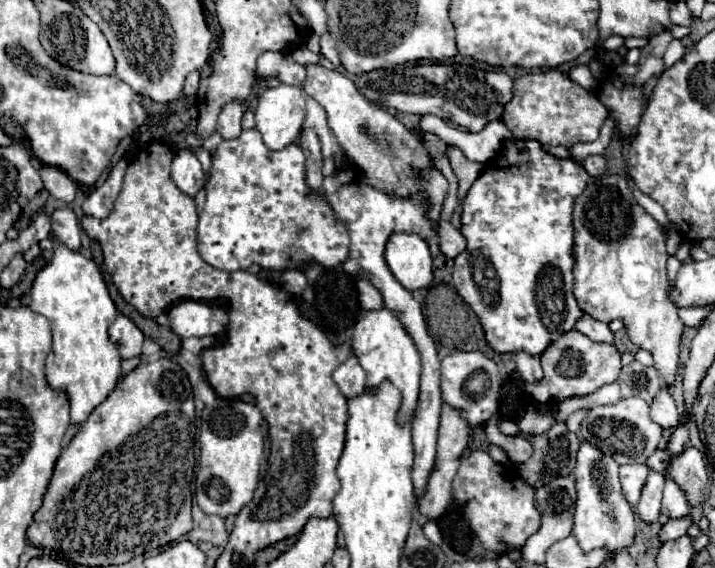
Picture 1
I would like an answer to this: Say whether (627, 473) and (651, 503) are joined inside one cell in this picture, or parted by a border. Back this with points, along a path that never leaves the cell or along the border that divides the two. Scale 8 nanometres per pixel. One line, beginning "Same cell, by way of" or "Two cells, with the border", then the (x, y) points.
Two cells, with the border (635, 508), (637, 507), (639, 500), (641, 499), (641, 492), (643, 491), (643, 488), (645, 487), (648, 477), (650, 476), (650, 473), (652, 471)

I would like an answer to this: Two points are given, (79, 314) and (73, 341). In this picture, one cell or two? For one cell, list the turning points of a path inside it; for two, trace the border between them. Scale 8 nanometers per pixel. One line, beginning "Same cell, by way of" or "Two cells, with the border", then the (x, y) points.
Same cell, by way of (77, 325)

